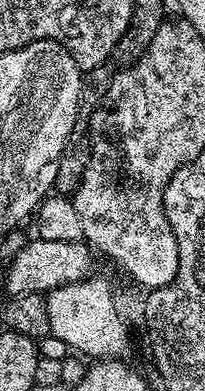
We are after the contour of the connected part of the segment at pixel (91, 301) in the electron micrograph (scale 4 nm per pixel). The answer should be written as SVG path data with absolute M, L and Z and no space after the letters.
M90 277L75 281L71 285L56 287L47 295L47 313L51 313L49 334L59 337L69 349L75 347L125 347L129 335L125 332L125 323L117 312L117 303L113 300L113 291L105 279Z

